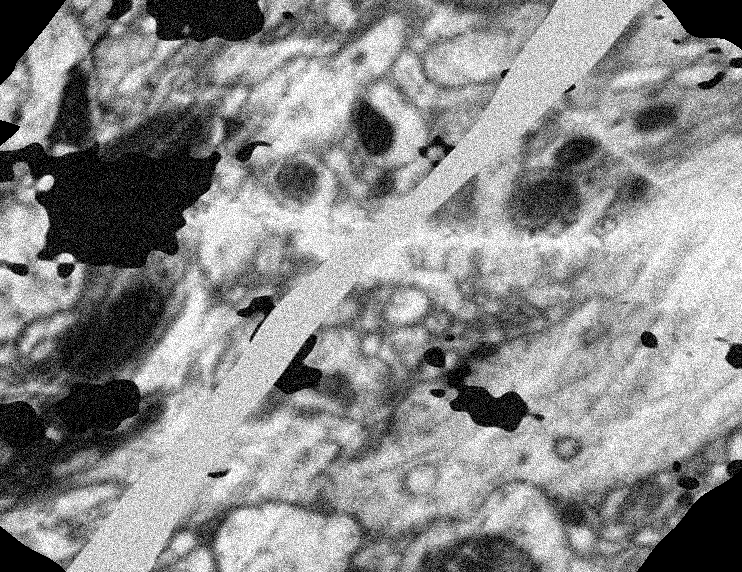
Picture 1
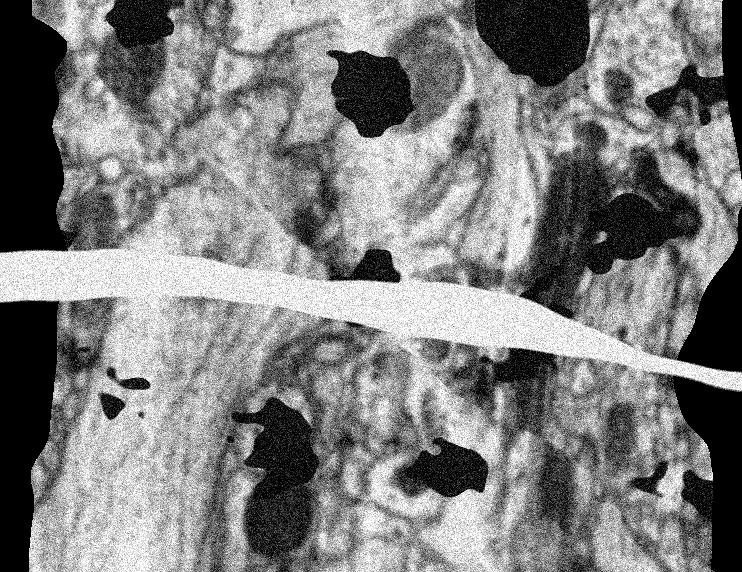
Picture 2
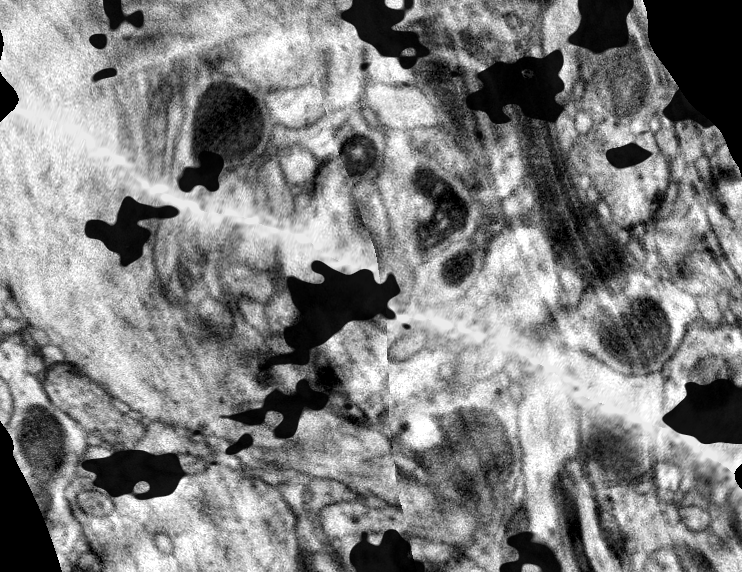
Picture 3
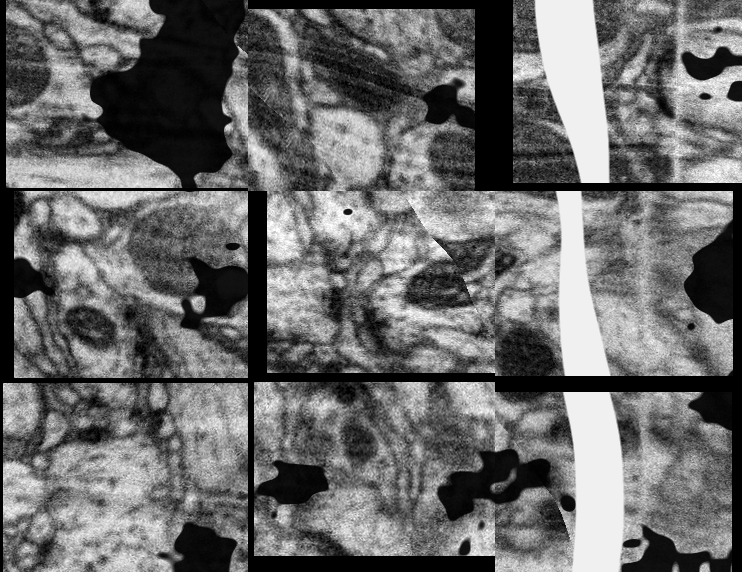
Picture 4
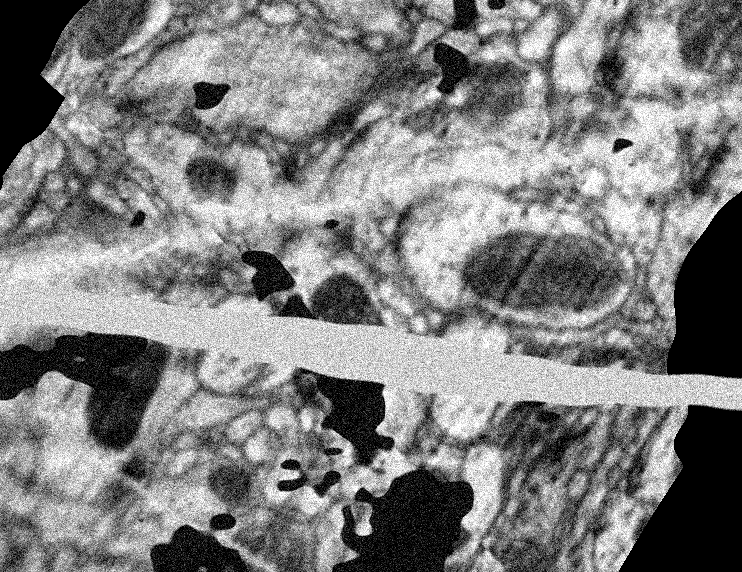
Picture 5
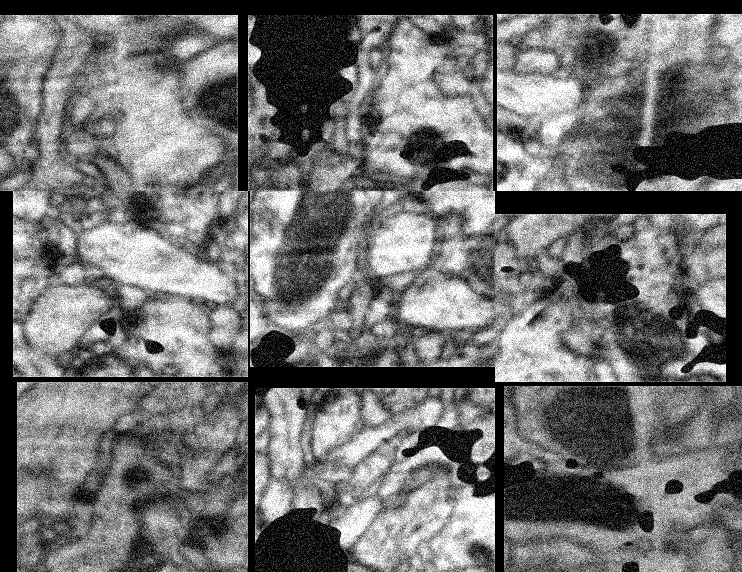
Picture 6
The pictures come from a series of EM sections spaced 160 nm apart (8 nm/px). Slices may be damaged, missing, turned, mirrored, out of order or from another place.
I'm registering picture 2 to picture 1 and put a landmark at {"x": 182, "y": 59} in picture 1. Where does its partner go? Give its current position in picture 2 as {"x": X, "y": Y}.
{"x": 581, "y": 373}

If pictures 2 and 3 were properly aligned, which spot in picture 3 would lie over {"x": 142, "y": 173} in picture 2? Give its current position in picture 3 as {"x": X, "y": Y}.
{"x": 145, "y": 436}

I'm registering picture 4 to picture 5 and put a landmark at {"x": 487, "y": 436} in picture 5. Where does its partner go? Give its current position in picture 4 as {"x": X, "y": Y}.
{"x": 379, "y": 107}

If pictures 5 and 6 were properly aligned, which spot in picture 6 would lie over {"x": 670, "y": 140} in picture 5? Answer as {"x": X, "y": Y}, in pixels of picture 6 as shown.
{"x": 385, "y": 107}

